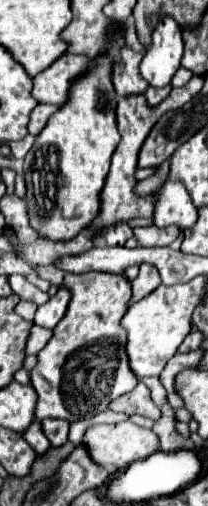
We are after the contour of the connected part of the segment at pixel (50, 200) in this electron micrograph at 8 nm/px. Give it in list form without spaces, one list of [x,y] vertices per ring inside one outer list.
[[[111,52],[99,56],[95,66],[75,82],[67,104],[55,112],[25,156],[27,216],[31,228],[43,238],[69,240],[89,228],[101,212],[101,190],[111,156],[121,136],[115,122],[117,94],[111,82]]]

